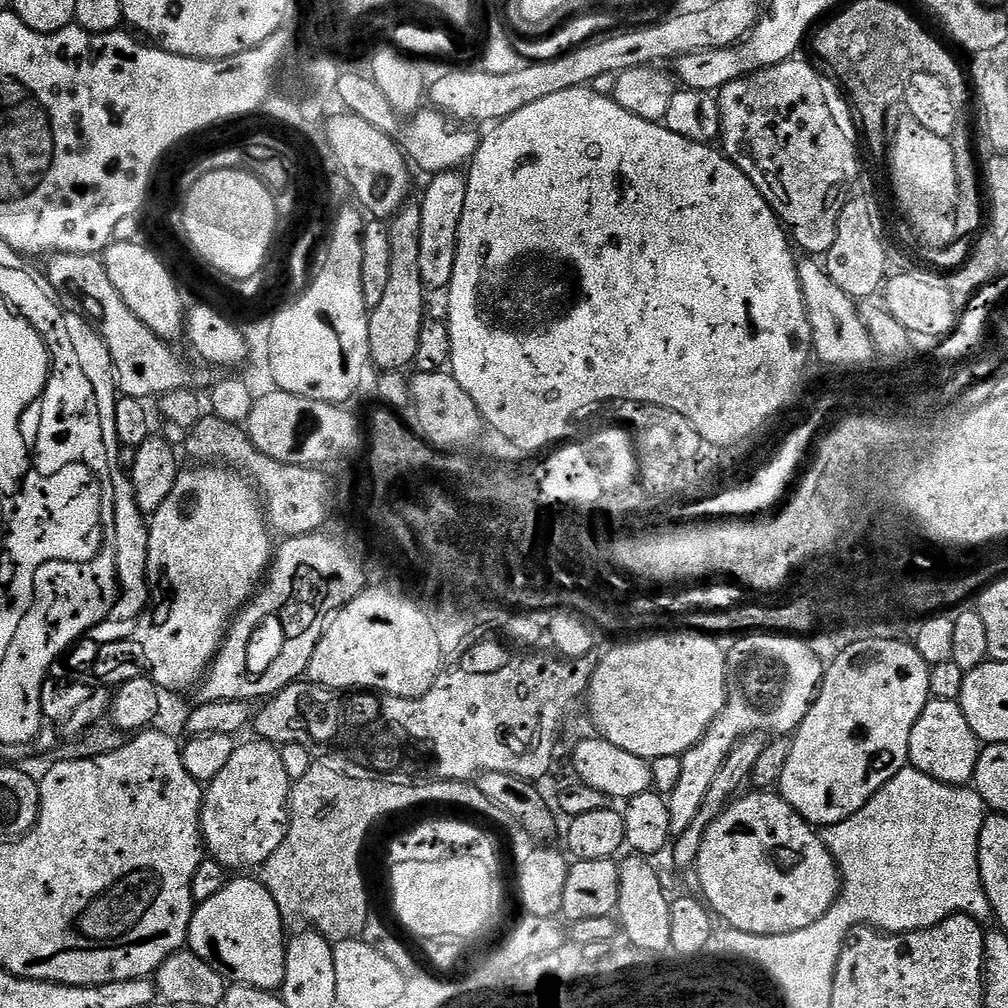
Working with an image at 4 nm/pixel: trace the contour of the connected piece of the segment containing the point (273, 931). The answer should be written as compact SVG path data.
M229 879L222 894L214 894L210 902L196 904L192 921L188 927L187 947L198 958L210 962L210 966L219 968L225 978L231 978L238 984L249 984L267 992L276 992L284 987L286 974L286 935L284 936L285 917L280 914L280 907L274 902L270 890L259 880Z

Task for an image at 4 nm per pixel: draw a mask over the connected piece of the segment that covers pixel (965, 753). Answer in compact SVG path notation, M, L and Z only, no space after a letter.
M929 699L910 730L908 764L938 782L968 786L973 783L982 741L974 734L959 700Z

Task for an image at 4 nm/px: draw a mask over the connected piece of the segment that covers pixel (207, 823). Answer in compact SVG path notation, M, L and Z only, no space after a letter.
M259 738L253 744L241 743L230 754L230 762L204 788L204 804L200 808L200 830L211 859L222 862L229 870L259 869L282 846L288 833L290 815L290 781L283 766L281 749Z

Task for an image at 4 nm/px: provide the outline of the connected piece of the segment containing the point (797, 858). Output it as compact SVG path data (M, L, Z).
M752 790L749 793L749 796L741 795L739 798L733 799L732 803L724 809L724 813L704 832L702 846L698 850L698 858L694 865L694 873L696 872L697 878L700 879L700 888L704 891L703 899L717 917L720 915L725 920L724 924L727 927L737 928L745 931L746 934L782 935L790 934L794 930L806 930L806 926L818 922L818 918L822 918L822 914L826 914L826 910L830 910L830 906L840 893L840 871L836 869L836 859L825 846L823 835L807 820L803 820L779 794L772 790Z

